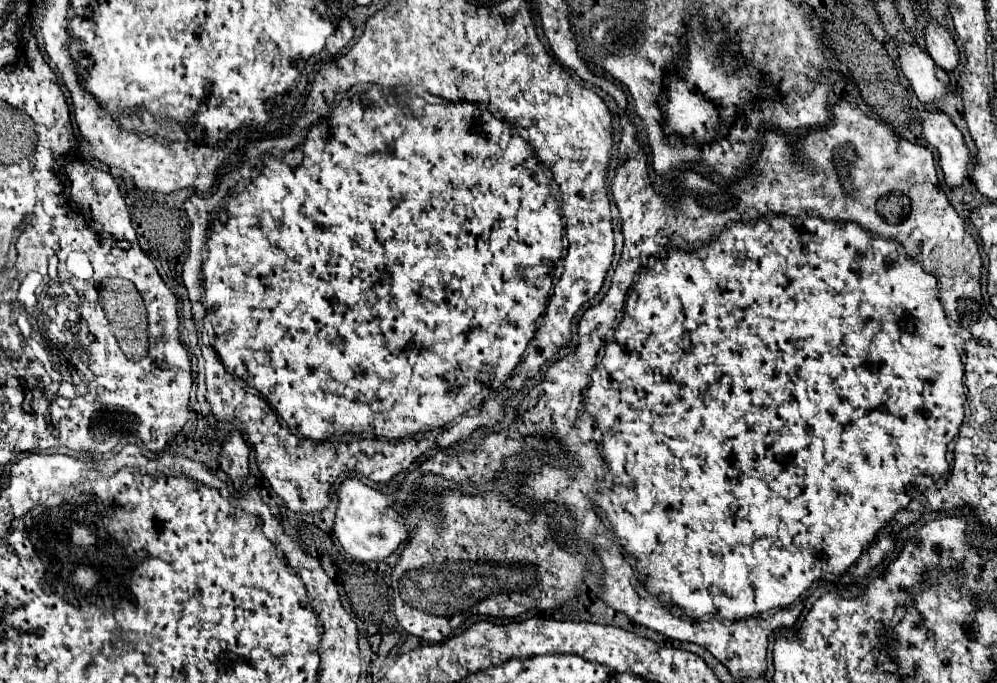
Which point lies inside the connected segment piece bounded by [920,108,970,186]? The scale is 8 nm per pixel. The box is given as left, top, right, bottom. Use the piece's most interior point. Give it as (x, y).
(937, 128)

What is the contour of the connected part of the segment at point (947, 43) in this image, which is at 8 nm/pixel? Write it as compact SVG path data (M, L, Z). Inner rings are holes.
M930 20L924 28L924 40L926 40L926 48L928 54L932 56L932 60L942 66L946 72L954 70L958 64L958 50L954 46L952 36L948 34L946 28L942 28L938 22Z

